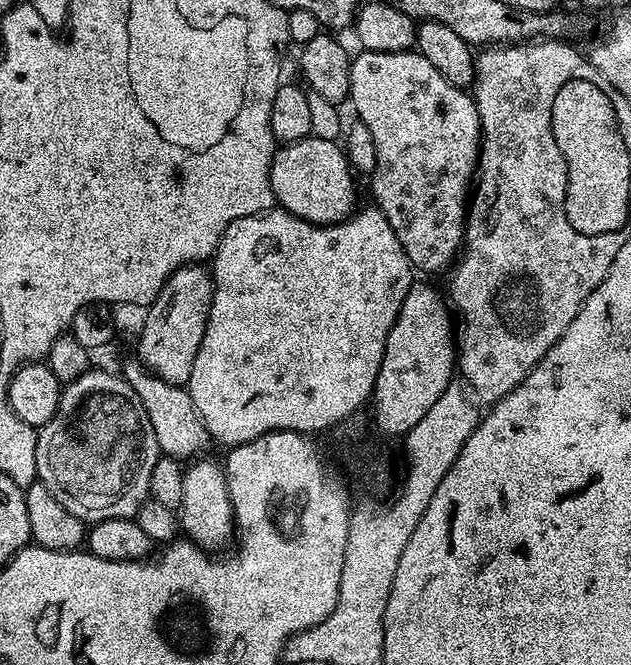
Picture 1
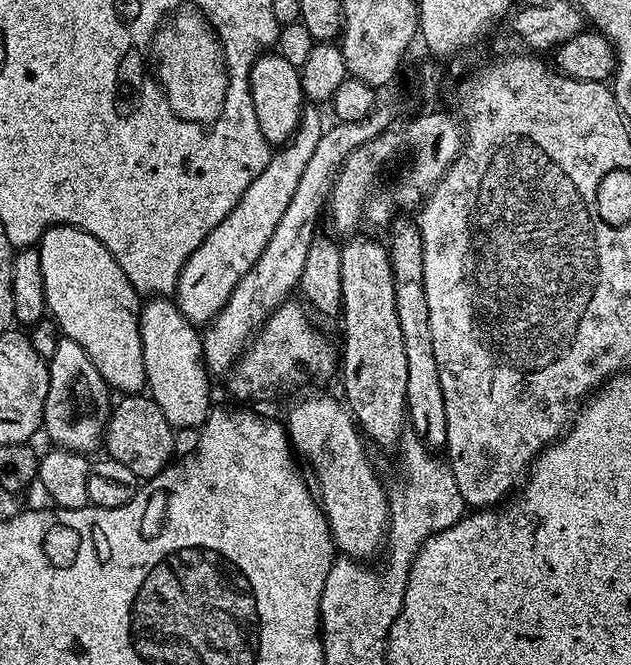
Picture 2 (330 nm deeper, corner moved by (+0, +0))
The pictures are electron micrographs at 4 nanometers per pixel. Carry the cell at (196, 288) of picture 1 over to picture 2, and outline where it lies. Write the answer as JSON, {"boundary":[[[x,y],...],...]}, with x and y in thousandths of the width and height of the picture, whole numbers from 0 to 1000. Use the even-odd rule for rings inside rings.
{"boundary":[[[483,161],[475,170],[475,182],[461,211],[433,227],[422,256],[415,256],[415,262],[409,262],[409,268],[403,268],[403,274],[390,280],[390,292],[384,292],[371,316],[365,316],[365,322],[358,322],[358,328],[333,352],[326,352],[320,370],[314,370],[314,376],[307,376],[301,388],[295,388],[282,412],[276,456],[303,487],[334,487],[352,460],[358,460],[365,442],[371,442],[371,430],[377,430],[377,424],[399,405],[403,394],[415,388],[415,376],[422,376],[428,352],[434,352],[441,334],[447,334],[447,322],[453,322],[453,310],[460,310],[460,298],[466,298],[472,272],[504,221],[504,208],[510,208],[513,200],[517,182],[507,176],[507,168],[506,161]]]}

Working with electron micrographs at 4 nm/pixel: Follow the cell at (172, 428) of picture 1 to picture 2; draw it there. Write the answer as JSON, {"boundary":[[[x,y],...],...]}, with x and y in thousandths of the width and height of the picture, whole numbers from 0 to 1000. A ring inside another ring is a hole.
{"boundary":[[[109,337],[74,343],[60,371],[76,469],[90,495],[136,526],[149,556],[155,556],[173,585],[185,583],[190,592],[227,591],[231,550],[225,544],[222,501],[225,451],[181,382],[149,352]]]}

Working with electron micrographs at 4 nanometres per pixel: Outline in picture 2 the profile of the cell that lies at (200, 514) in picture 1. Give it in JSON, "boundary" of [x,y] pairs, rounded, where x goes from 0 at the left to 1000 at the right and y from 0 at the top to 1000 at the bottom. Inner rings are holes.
{"boundary":[[[241,448],[222,466],[225,544],[231,550],[228,570],[242,605],[263,623],[274,645],[315,645],[338,612],[333,561],[323,546],[323,513],[312,489],[285,471],[266,448]]]}

